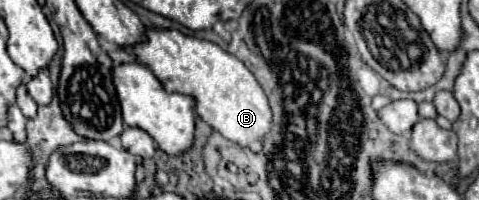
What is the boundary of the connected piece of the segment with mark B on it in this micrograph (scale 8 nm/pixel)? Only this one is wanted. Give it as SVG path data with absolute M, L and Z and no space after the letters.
M158 28L148 30L146 36L148 36L146 44L136 44L132 48L132 52L156 74L156 78L164 84L164 88L168 92L182 92L182 94L194 96L196 98L196 114L206 124L210 124L216 132L220 132L230 142L236 142L242 148L250 148L256 154L262 152L264 136L272 130L272 110L270 110L268 98L266 98L264 90L260 88L258 80L254 78L254 74L236 56L228 54L226 50L222 50L214 42L184 36L178 30L158 30Z

